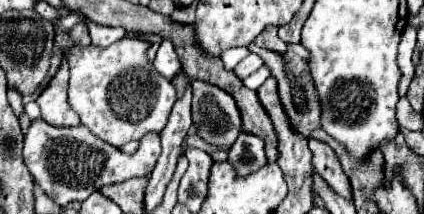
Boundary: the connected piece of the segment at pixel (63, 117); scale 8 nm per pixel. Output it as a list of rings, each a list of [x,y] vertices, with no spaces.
[[[61,60],[57,74],[51,78],[47,88],[37,98],[37,104],[41,108],[41,118],[53,126],[79,124],[79,116],[73,112],[67,100],[67,84],[69,84],[69,66],[65,60]]]

